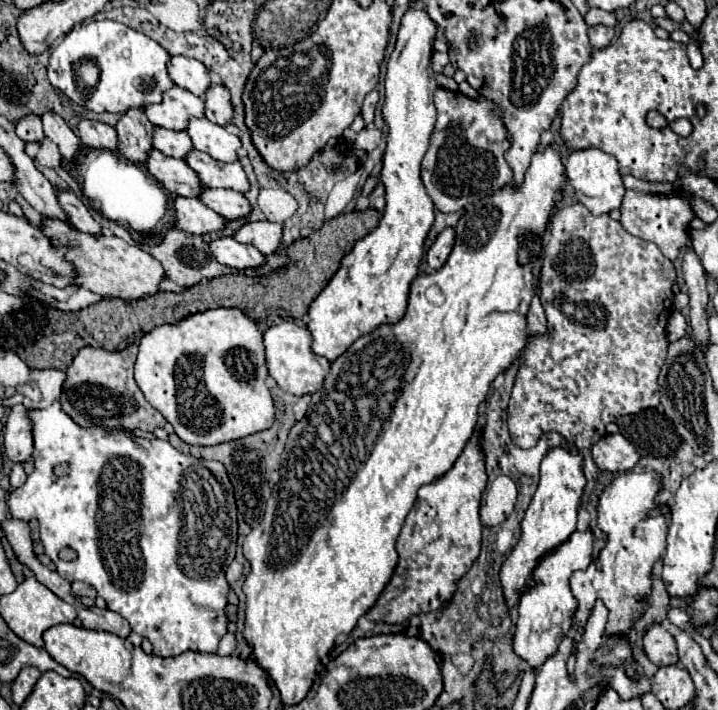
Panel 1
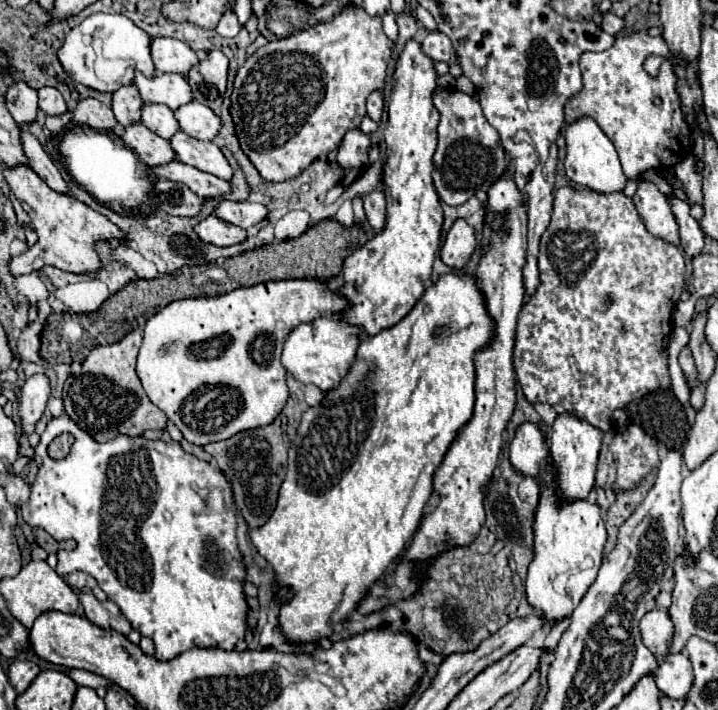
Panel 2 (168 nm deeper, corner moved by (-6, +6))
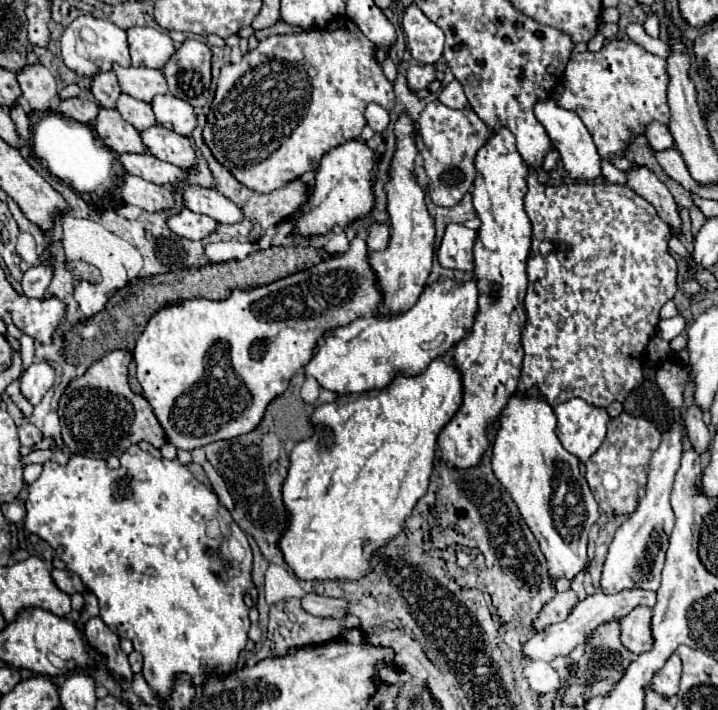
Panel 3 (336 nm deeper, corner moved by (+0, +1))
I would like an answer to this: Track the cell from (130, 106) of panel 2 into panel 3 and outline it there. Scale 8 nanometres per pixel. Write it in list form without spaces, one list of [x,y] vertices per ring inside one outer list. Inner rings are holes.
[[[99,72],[95,78],[93,78],[93,96],[95,100],[109,108],[109,110],[115,110],[115,104],[117,104],[117,98],[121,94],[121,88],[119,88],[119,82],[117,82],[117,76],[113,72]]]

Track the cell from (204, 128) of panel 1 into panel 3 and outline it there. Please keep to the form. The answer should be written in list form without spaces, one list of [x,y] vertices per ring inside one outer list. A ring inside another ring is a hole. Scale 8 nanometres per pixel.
[[[157,96],[153,102],[153,112],[155,118],[161,126],[173,130],[175,134],[181,136],[191,136],[193,128],[197,126],[197,116],[193,106],[189,106],[185,100],[179,100],[175,96]]]

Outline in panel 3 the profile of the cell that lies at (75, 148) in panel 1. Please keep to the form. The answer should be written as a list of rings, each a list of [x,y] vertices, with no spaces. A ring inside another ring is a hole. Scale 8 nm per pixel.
[[[27,66],[17,76],[19,86],[23,90],[23,98],[31,104],[35,112],[47,112],[51,108],[55,90],[55,78],[45,66]]]

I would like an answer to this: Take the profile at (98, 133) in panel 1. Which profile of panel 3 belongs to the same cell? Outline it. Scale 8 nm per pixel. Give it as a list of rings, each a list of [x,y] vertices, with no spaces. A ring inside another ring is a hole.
[[[69,98],[69,100],[59,102],[57,110],[65,114],[65,118],[73,118],[81,124],[93,124],[97,120],[99,104],[91,100],[83,100],[83,98]]]

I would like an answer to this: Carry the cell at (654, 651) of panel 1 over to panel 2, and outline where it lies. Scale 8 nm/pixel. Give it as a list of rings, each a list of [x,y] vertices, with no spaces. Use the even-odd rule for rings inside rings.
[[[653,609],[647,611],[639,621],[639,631],[645,647],[659,659],[667,655],[667,649],[671,647],[671,619],[665,609]]]

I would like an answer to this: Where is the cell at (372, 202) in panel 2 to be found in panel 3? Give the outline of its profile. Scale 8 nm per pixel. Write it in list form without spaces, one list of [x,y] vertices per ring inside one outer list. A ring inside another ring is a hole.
[[[371,224],[367,230],[367,246],[369,250],[383,250],[389,242],[389,226],[387,224]]]

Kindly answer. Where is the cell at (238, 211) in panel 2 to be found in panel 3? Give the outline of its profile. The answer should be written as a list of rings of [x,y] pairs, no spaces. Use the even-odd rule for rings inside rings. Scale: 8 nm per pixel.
[[[187,186],[183,198],[185,198],[185,206],[191,212],[211,216],[219,224],[237,224],[245,218],[241,208],[235,202],[229,202],[229,198],[225,198],[223,194],[217,194],[217,190]]]

